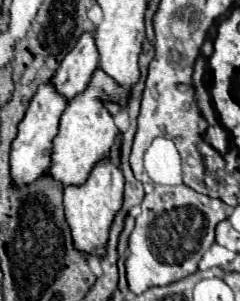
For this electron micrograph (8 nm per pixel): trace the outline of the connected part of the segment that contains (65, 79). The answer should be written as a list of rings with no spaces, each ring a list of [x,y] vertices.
[[[84,33],[76,47],[64,57],[56,75],[52,77],[52,85],[64,99],[72,101],[84,87],[88,87],[88,79],[92,79],[92,71],[98,67],[98,51],[94,45],[94,35]]]

